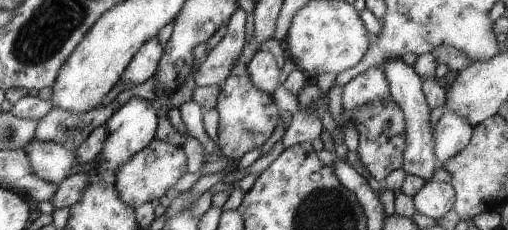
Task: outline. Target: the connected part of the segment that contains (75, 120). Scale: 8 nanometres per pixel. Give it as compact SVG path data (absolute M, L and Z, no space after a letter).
M154 78L148 79L144 84L138 85L128 91L122 91L108 107L98 107L86 113L73 113L72 111L64 111L60 107L52 107L52 110L43 118L39 120L39 129L36 131L35 140L39 142L53 142L56 144L62 144L63 147L71 148L75 151L87 138L94 129L105 125L108 119L114 115L114 113L130 101L132 97L139 96L142 99L148 99L148 101L156 101L159 99L159 94L154 90L155 83Z

